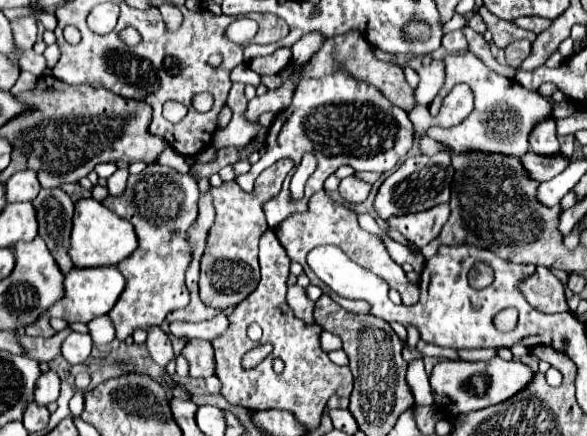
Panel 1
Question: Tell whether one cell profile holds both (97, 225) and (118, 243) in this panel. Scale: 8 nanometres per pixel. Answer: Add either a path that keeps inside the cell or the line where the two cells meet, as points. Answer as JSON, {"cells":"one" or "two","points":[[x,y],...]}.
{"cells":"one","points":[[121,243]]}

